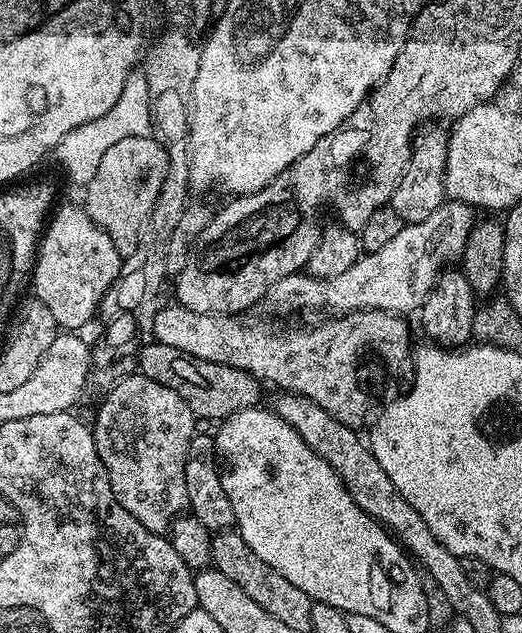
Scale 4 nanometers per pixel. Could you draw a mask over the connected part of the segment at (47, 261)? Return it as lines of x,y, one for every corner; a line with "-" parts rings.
65,204
59,208
50,215
37,245
37,261
33,263
31,292
33,288
32,295
35,299
43,302
47,310
51,310
58,329
81,330
93,315
95,317
98,315
103,294
107,294
111,282
115,282
123,257
121,252
115,250
111,238
107,238
102,228
87,215
84,207
77,205
76,208
73,204

